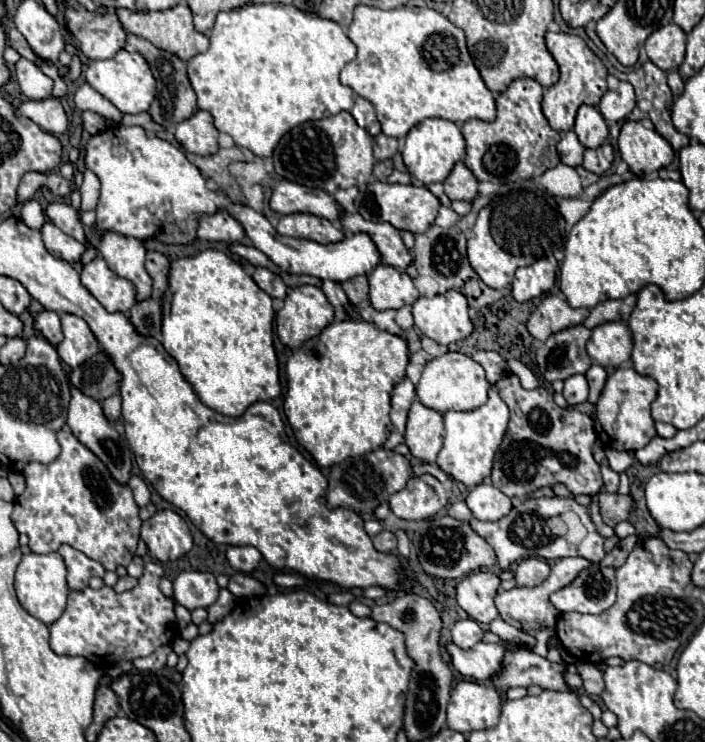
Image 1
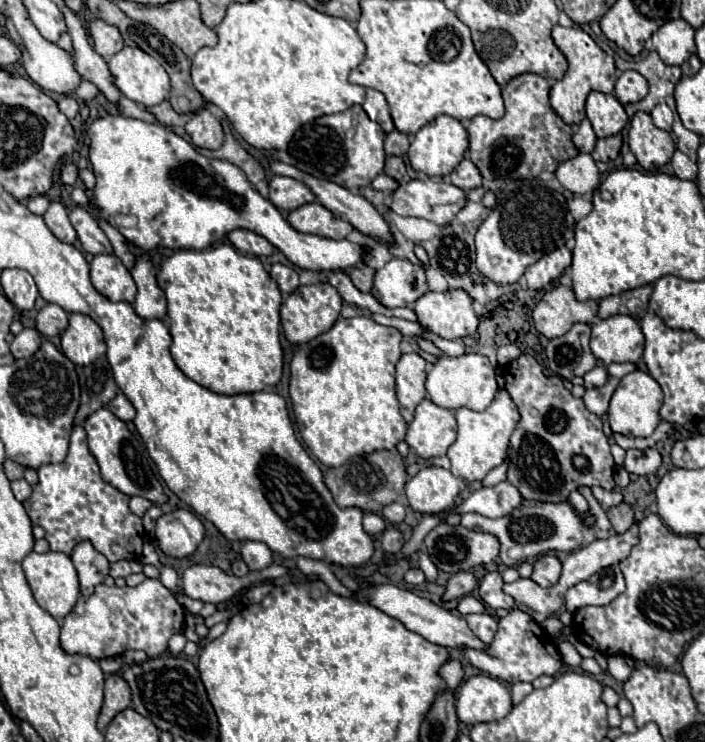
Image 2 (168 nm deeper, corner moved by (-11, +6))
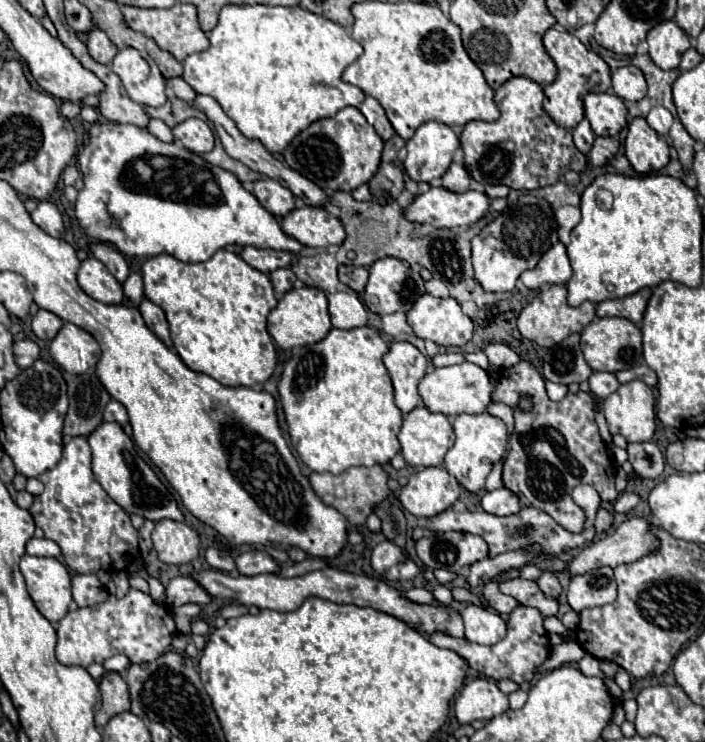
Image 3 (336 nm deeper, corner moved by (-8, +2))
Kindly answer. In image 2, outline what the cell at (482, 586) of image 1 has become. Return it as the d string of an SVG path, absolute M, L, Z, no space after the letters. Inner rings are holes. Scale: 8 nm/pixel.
M493 571L493 573L487 573L481 581L479 581L479 595L481 599L485 601L487 607L491 609L515 609L515 601L503 593L503 579L501 579L501 573Z

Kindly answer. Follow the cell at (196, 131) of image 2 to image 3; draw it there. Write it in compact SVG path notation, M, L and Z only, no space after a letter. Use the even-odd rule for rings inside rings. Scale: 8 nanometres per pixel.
M186 119L176 125L172 133L182 141L182 145L194 153L206 153L214 147L214 133L202 119Z

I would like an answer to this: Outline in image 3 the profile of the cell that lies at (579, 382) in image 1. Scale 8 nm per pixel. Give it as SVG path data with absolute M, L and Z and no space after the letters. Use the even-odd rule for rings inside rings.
M594 371L588 379L590 385L590 393L594 393L596 397L606 399L610 393L614 393L618 389L618 381L614 377L614 373L604 373L604 371Z

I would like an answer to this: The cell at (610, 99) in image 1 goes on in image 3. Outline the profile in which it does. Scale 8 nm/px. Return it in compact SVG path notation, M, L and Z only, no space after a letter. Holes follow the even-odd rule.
M620 67L612 73L612 89L624 101L640 101L646 95L646 79L636 67Z

